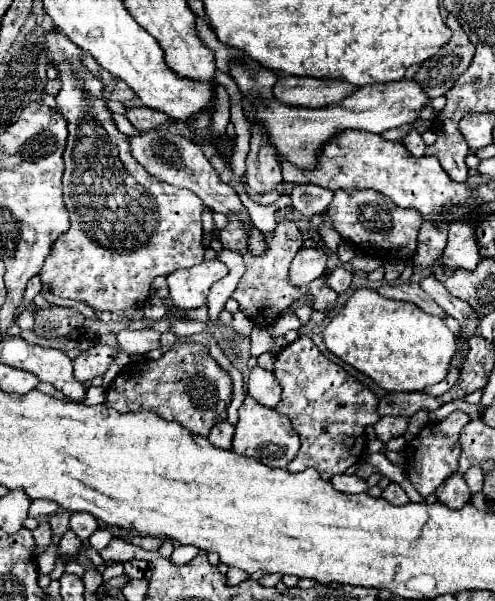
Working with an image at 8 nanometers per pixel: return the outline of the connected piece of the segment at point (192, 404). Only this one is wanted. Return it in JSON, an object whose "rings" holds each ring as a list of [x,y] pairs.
{"rings":[[[177,343],[157,361],[131,361],[123,367],[107,389],[105,407],[113,407],[119,413],[147,409],[157,413],[161,419],[181,423],[191,433],[207,435],[215,423],[227,419],[229,401],[231,377],[209,355],[209,349],[201,343]]]}

